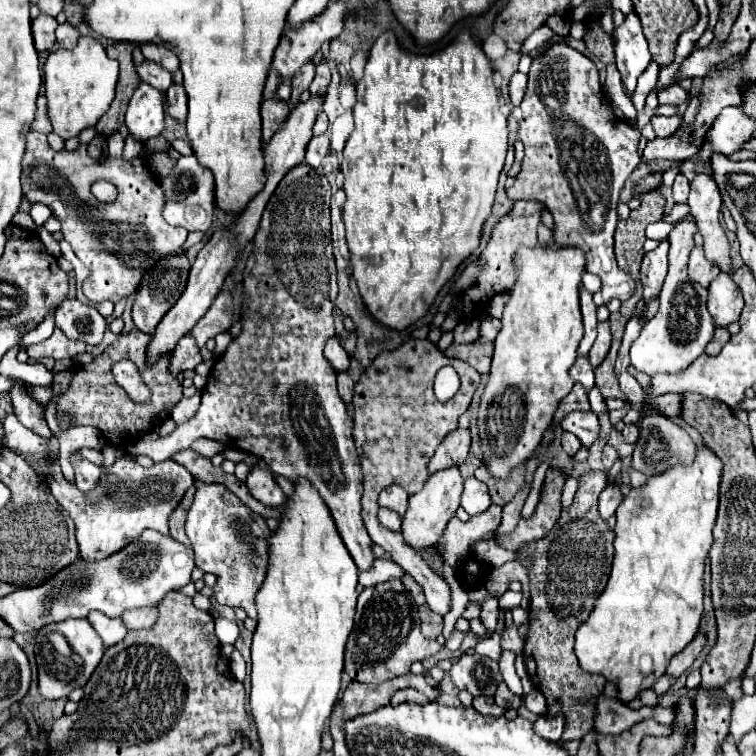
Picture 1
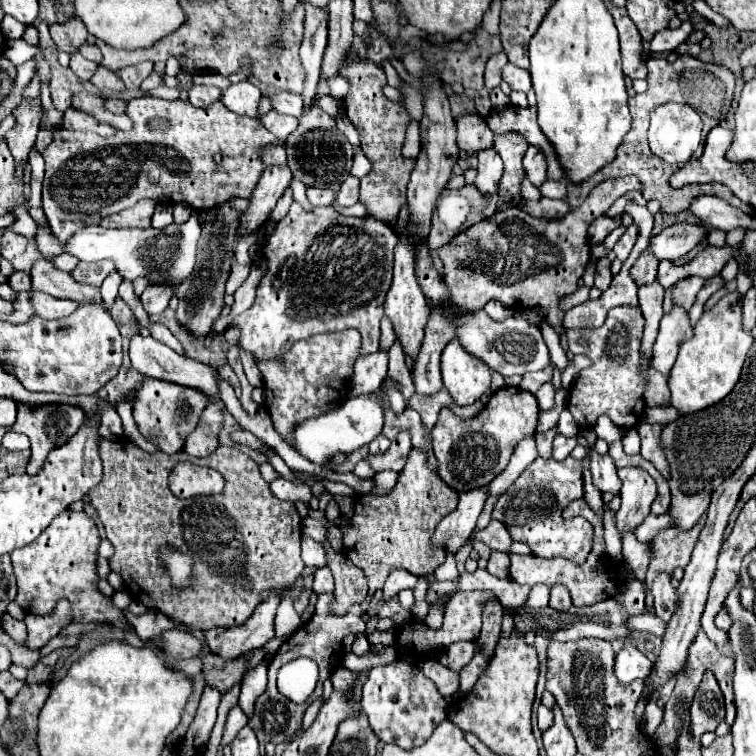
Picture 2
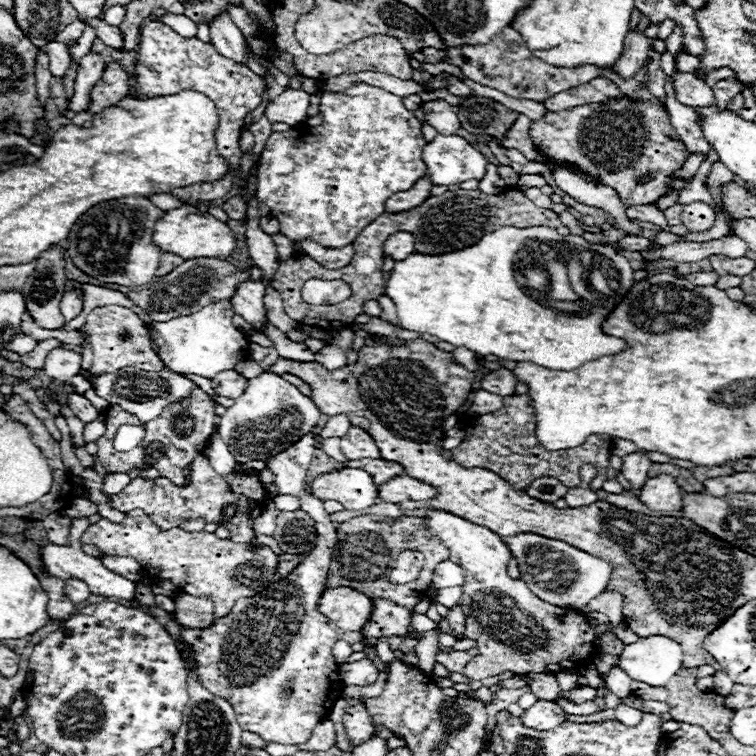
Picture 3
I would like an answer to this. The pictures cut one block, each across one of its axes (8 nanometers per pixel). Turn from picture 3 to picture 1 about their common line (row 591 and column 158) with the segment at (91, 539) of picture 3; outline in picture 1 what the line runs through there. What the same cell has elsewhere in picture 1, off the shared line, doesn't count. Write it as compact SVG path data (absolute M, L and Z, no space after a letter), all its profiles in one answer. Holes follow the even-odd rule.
M30 130L26 134L26 156L22 166L24 166L22 170L24 196L30 202L42 202L52 210L52 214L62 224L64 240L70 242L74 254L90 270L88 278L82 284L82 290L90 302L104 302L104 300L118 302L124 296L130 296L140 286L140 278L144 276L144 272L148 272L148 264L152 268L152 264L156 264L156 260L160 260L162 256L170 256L172 252L178 252L186 240L188 230L170 226L162 216L164 190L160 188L158 180L150 174L150 170L134 170L134 160L124 160L122 156L118 156L118 158L106 158L98 162L88 154L88 146L84 144L80 144L72 152L66 148L56 152L50 148L46 134ZM96 180L108 180L118 188L118 196L114 202L100 202L92 196L90 184L94 184Z

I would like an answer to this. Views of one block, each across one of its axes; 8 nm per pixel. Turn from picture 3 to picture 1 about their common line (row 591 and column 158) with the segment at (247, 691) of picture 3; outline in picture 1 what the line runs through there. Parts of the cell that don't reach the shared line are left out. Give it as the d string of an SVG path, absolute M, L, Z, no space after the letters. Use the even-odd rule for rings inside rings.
M178 252L174 256L168 256L164 260L160 260L140 282L138 288L138 296L134 300L134 308L132 308L132 320L136 324L138 330L152 334L156 330L156 326L160 324L160 320L164 318L164 314L176 304L176 300L180 298L186 280L188 280L188 270L190 270L190 262L186 260L184 252Z

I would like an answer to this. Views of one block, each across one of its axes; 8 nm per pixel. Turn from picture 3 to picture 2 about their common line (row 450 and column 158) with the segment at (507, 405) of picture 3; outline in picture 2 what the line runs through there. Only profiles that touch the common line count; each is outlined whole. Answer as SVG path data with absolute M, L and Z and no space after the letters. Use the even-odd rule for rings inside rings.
M100 438L100 458L104 464L104 478L88 496L98 512L98 518L104 524L106 538L116 550L114 556L108 560L110 568L112 572L118 572L122 576L124 586L130 590L130 596L136 602L170 618L176 618L186 626L192 626L194 630L240 626L252 616L262 600L266 600L272 592L282 592L284 588L288 588L288 584L292 584L294 578L304 570L304 562L300 558L302 518L298 516L296 506L278 500L270 492L268 482L260 476L258 464L238 448L220 446L212 456L194 458L188 456L184 450L172 456L164 452L150 454L134 446L126 438L124 444L112 444L110 440ZM178 462L192 462L218 470L226 480L222 494L190 500L176 498L168 488L168 474ZM164 546L170 546L192 558L192 584L172 588L172 580L158 558L158 550Z

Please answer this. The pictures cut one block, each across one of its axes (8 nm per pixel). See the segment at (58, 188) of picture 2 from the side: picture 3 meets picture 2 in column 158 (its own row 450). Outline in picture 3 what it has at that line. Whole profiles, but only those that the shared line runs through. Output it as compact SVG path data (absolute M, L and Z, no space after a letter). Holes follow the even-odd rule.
M198 388L198 390L194 390L194 394L188 400L170 404L156 420L144 422L146 436L130 452L118 452L112 446L116 430L122 424L142 424L142 422L136 422L136 416L128 414L124 410L108 410L104 414L104 424L106 424L106 432L102 438L96 440L96 444L98 444L96 458L106 468L106 472L128 472L132 468L154 468L162 476L166 476L170 482L174 482L176 486L182 486L184 484L182 470L188 462L192 462L196 458L198 452L202 452L206 448L206 442L216 426L216 412L214 412L214 402L208 398L206 392L202 392Z

